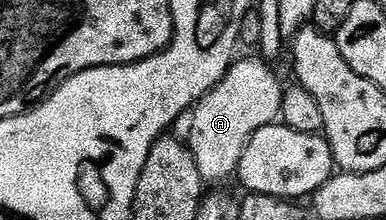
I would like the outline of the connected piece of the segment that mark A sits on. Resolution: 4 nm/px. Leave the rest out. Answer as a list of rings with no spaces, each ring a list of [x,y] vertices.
[[[257,61],[248,70],[248,82],[236,82],[237,71],[230,69],[218,85],[190,111],[186,145],[205,183],[224,182],[228,177],[231,179],[254,132],[258,132],[258,128],[273,125],[280,118],[285,83],[280,83],[279,76],[272,71],[274,69],[268,62]]]

